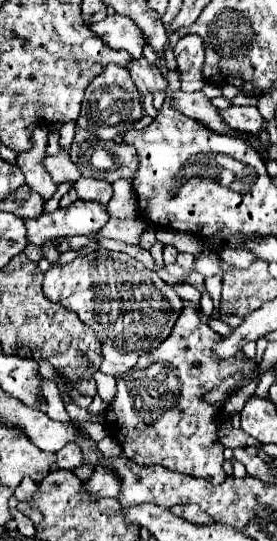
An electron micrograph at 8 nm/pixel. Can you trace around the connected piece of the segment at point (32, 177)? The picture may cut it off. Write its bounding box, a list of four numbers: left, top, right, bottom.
[17,126,57,200]

